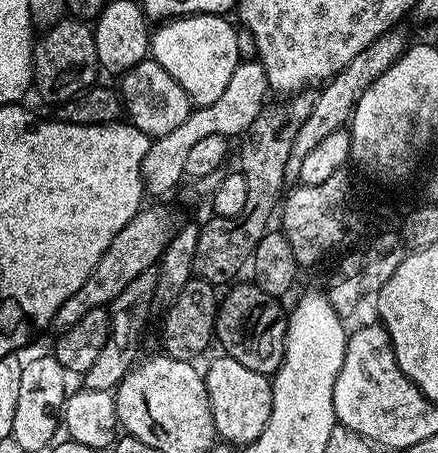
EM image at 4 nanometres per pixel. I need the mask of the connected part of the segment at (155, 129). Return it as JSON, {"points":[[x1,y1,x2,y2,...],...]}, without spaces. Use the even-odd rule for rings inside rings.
{"points":[[152,58,138,62,133,68,120,73,121,92,119,101,128,123,138,128,144,136,156,138,171,134,175,126,183,126,191,111,191,96,179,86,177,80,171,78,163,66]]}

